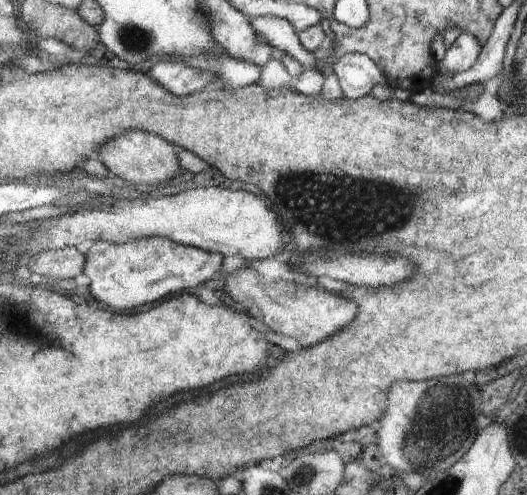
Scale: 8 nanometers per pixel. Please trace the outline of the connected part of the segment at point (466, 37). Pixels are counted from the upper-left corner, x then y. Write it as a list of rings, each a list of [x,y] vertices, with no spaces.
[[[462,32],[448,50],[445,50],[444,59],[438,63],[440,68],[437,71],[440,76],[445,76],[448,72],[456,74],[462,70],[468,70],[474,65],[476,58],[480,55],[481,47],[476,42],[472,34]]]

